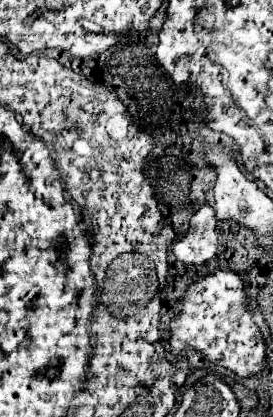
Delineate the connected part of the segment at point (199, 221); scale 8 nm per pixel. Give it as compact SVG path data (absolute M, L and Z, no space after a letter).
M203 205L189 221L189 233L173 245L173 253L187 265L203 265L217 253L217 219L209 205Z

